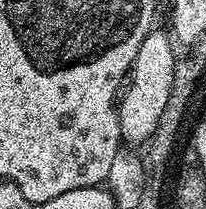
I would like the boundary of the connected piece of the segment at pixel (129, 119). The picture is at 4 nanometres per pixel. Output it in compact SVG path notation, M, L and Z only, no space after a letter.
M151 28L149 35L140 43L140 51L136 51L136 59L128 74L128 84L117 102L118 122L123 142L127 146L145 146L151 135L156 131L156 123L160 123L160 114L168 104L168 95L172 95L172 75L176 52L170 46L172 37L164 28Z

